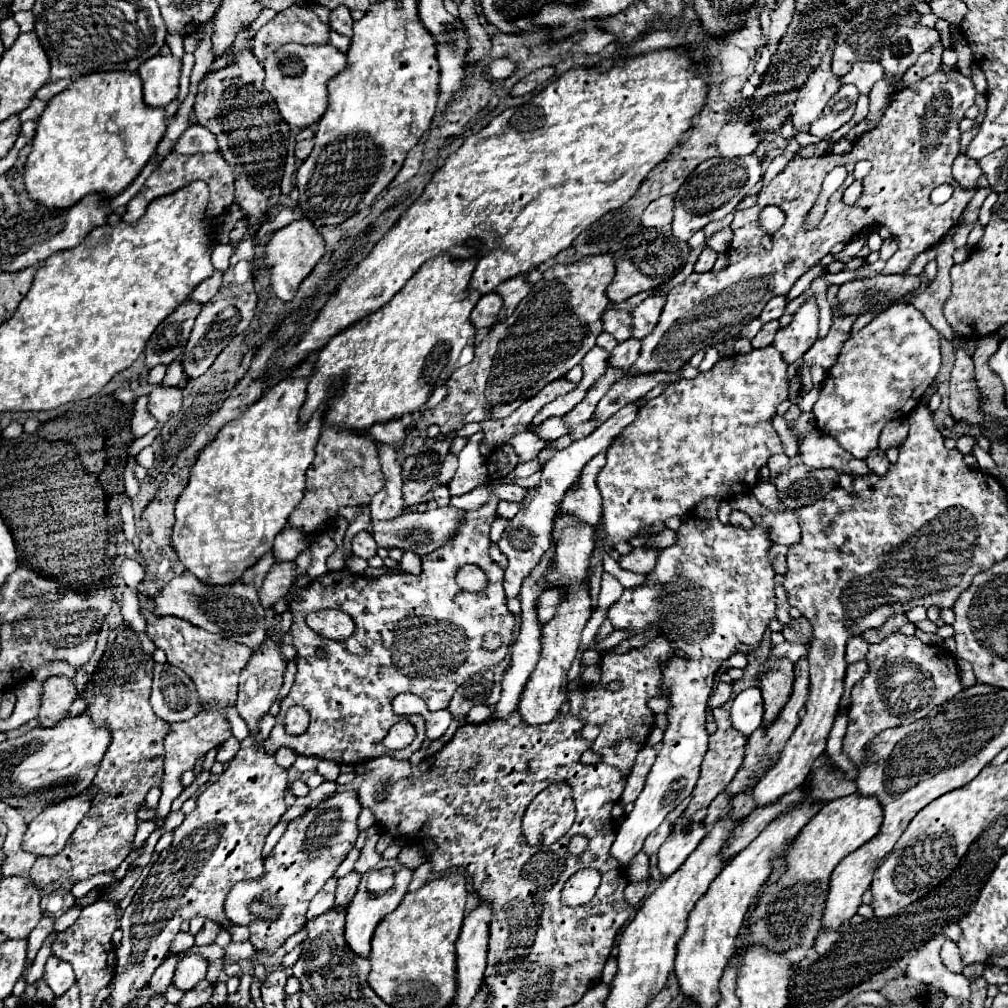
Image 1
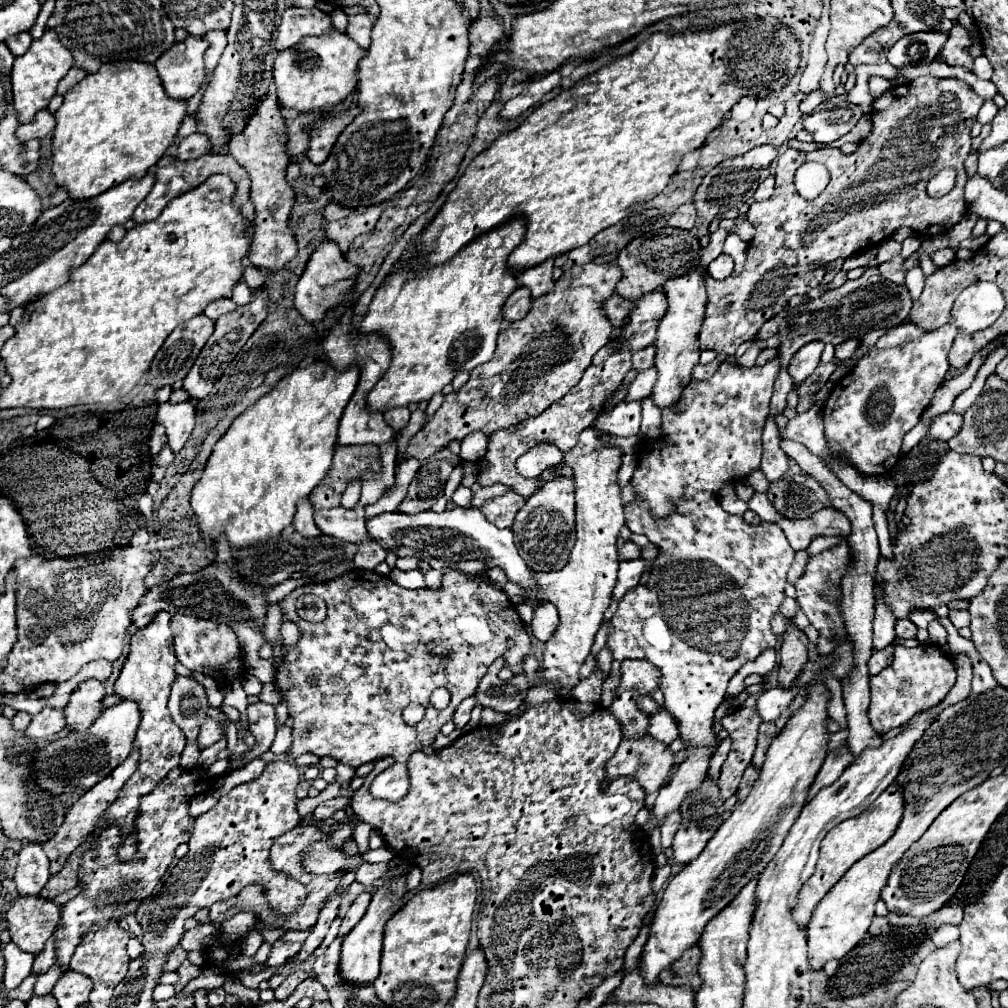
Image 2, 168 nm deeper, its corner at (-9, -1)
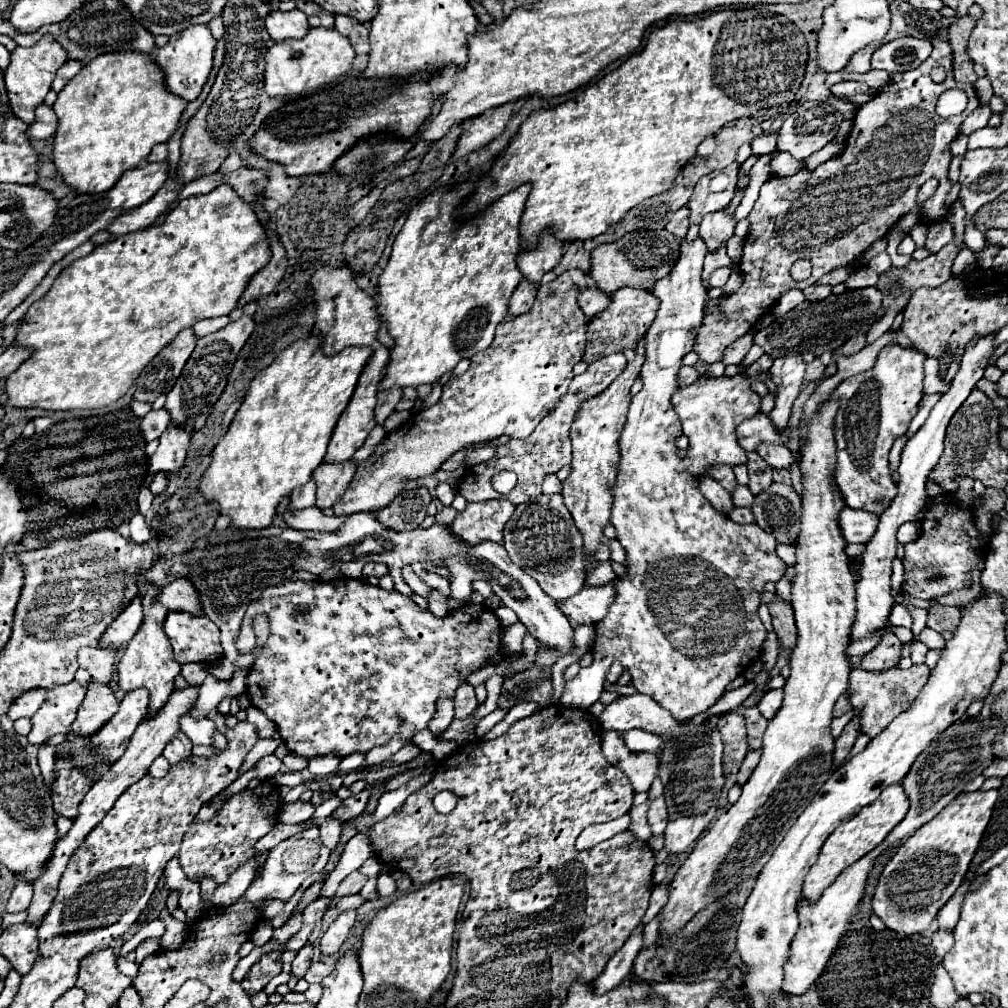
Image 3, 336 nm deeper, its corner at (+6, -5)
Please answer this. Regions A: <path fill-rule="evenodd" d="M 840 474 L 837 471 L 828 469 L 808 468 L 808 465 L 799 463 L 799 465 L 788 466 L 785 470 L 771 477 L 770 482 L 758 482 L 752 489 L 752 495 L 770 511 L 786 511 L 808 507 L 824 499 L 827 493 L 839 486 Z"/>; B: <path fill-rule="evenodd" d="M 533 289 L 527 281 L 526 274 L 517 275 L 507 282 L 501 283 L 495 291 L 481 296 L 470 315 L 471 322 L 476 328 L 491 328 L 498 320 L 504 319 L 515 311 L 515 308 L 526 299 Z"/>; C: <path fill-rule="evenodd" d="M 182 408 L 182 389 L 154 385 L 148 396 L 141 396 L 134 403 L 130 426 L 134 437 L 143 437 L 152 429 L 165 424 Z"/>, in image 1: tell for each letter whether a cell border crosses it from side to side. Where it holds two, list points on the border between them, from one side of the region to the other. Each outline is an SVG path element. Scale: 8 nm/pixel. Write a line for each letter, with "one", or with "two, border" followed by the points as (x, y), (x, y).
A: two, border (771, 480), (774, 484), (776, 495), (787, 508)
B: two, border (495, 290), (502, 298), (498, 319)
C: two, border (148, 396), (146, 410), (159, 425)

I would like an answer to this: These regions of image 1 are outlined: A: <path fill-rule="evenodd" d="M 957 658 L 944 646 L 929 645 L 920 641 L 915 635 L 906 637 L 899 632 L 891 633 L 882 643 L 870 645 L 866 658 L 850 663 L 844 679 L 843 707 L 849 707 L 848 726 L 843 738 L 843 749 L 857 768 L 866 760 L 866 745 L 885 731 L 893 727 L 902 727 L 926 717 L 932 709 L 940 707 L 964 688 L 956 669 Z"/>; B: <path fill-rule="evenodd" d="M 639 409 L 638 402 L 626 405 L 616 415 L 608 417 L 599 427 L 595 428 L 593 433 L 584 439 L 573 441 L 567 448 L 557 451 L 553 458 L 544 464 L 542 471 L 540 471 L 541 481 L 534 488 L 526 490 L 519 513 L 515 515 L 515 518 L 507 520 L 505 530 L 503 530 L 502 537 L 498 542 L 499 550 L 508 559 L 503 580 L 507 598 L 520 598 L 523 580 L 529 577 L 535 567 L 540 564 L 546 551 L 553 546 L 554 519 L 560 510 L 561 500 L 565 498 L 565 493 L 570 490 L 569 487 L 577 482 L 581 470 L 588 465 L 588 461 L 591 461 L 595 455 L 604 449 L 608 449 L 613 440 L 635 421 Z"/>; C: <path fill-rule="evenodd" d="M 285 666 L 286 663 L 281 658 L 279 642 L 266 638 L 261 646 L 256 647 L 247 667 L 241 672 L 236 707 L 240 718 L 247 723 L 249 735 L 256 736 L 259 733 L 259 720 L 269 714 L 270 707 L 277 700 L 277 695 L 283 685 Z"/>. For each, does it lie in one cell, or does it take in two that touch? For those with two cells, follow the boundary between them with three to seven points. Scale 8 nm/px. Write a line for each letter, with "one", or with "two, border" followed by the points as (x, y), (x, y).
A: two, border (866, 658), (868, 670), (850, 690), (849, 708)
B: one
C: one

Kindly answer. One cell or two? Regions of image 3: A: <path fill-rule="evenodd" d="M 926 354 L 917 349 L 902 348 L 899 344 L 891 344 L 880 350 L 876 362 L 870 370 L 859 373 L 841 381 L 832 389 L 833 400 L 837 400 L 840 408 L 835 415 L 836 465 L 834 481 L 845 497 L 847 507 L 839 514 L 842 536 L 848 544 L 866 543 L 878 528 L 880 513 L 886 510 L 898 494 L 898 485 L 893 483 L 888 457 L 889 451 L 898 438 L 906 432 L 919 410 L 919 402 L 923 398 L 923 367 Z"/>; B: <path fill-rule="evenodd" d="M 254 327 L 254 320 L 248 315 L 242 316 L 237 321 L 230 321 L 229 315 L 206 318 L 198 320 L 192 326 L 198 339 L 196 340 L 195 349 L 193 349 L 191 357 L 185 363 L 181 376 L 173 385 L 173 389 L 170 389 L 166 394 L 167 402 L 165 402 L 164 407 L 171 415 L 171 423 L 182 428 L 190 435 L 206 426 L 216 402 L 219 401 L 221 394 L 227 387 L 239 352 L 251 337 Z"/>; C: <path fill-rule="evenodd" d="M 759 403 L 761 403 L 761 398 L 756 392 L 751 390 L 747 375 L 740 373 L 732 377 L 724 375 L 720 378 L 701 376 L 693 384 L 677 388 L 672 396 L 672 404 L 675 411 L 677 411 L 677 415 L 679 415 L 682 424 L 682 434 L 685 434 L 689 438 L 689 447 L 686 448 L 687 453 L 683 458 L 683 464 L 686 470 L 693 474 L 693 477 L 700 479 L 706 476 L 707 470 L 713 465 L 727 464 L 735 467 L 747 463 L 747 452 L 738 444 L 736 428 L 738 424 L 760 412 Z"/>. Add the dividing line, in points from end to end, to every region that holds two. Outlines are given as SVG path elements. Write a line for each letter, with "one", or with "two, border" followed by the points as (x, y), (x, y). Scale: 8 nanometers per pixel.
A: two, border (847, 507), (864, 509), (878, 515)
B: two, border (229, 320), (223, 327), (198, 339)
C: one

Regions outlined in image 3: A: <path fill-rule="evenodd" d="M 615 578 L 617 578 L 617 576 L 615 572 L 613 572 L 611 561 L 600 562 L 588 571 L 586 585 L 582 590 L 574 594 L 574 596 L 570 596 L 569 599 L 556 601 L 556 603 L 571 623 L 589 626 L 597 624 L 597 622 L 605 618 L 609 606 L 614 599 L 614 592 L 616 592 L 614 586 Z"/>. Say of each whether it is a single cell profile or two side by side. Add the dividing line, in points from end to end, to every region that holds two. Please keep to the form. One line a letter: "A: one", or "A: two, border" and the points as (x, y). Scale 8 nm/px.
A: two, border (613, 583), (606, 583), (600, 586), (585, 585)

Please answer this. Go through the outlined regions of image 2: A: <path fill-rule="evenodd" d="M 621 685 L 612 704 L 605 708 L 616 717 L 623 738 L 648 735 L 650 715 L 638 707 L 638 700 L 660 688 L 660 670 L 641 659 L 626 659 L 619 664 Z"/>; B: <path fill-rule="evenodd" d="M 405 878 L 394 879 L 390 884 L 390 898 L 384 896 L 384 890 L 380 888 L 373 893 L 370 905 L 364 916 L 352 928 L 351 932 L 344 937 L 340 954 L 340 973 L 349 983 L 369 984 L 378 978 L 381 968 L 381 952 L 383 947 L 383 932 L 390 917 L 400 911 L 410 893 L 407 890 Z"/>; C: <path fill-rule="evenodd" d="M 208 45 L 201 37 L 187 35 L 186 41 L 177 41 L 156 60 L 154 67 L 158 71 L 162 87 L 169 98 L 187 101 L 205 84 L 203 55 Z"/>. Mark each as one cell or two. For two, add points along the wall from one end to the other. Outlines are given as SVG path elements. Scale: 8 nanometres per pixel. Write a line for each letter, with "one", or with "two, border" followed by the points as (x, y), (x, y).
A: one
B: one
C: one

